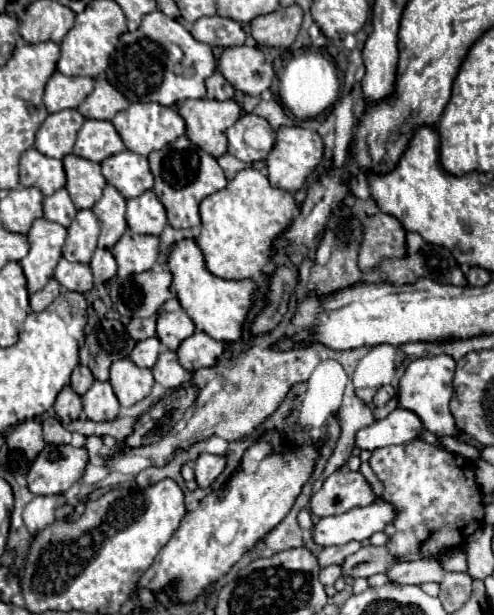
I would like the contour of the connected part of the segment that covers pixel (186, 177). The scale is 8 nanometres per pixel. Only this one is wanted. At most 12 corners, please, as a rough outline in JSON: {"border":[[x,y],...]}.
{"border":[[186,135],[148,155],[152,191],[174,229],[226,187],[218,161]]}

